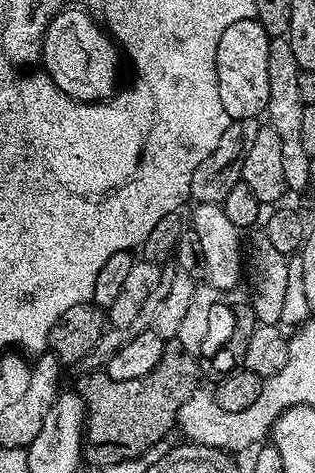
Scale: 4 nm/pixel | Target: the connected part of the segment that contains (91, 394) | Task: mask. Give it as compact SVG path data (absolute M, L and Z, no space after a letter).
M169 339L165 342L163 359L155 363L155 371L150 371L140 379L111 379L108 372L89 371L86 377L81 377L75 385L76 392L80 393L85 400L85 421L174 421L180 408L183 407L194 392L199 389L197 383L198 358L193 357L181 346L176 339Z

